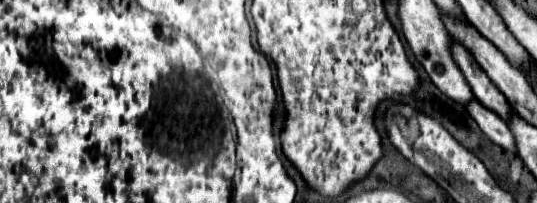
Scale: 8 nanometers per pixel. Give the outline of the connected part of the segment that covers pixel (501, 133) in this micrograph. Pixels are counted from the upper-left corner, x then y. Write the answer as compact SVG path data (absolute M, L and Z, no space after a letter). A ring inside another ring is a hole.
M476 99L464 107L470 113L470 117L478 123L478 127L490 137L490 141L494 141L496 145L500 145L504 149L516 151L516 145L512 143L512 133L508 133L508 129L506 129L508 125L504 123L504 119L498 113L492 113L492 109L486 109Z

